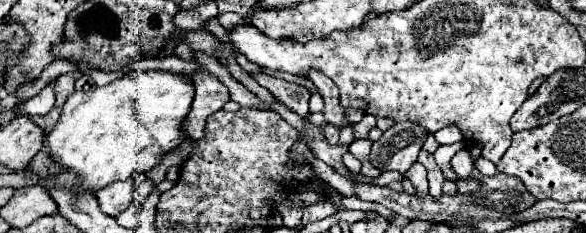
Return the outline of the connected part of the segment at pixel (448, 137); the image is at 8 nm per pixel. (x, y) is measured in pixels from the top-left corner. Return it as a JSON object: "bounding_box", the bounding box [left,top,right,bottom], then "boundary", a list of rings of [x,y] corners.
{"bounding_box":[435,125,465,145],"boundary":[[[449,125],[449,127],[439,129],[439,131],[435,133],[435,139],[437,139],[441,145],[445,145],[445,143],[461,143],[461,141],[465,141],[465,139],[463,139],[463,133],[461,133],[461,129],[459,129],[457,125]]]}

